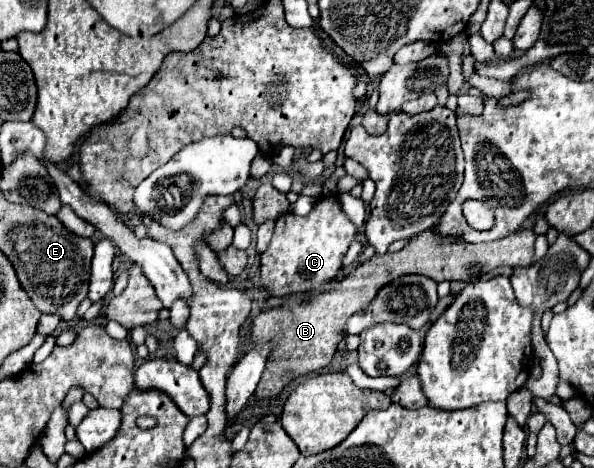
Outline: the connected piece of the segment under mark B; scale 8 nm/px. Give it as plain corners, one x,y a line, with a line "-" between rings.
430,229
412,237
410,243
398,251
398,253
386,253
386,255
374,255
370,261
364,265
358,265
352,275
348,275
342,281
334,281
334,289
324,291
316,295
310,303
300,303
300,305
288,305
272,311
262,311
260,315
254,317
252,321
252,331
250,339
260,345
272,339
276,343
276,351
272,351
272,357
268,357
268,367
264,369
264,375
258,383
256,389
256,399
266,401
266,399
276,399
284,387
294,381
300,375
308,375
314,371
320,371
326,367
334,353
338,343
344,337
344,323
348,321
350,315
364,311
368,303
376,297
376,291
380,287
392,283
394,279
402,275
424,275
434,279
436,283
440,281
472,281
480,277
480,273
488,273
496,267
508,265
508,267
528,267
534,257
534,231
516,231
500,241
492,243
478,243
478,245
468,245
458,239
442,237
432,233

